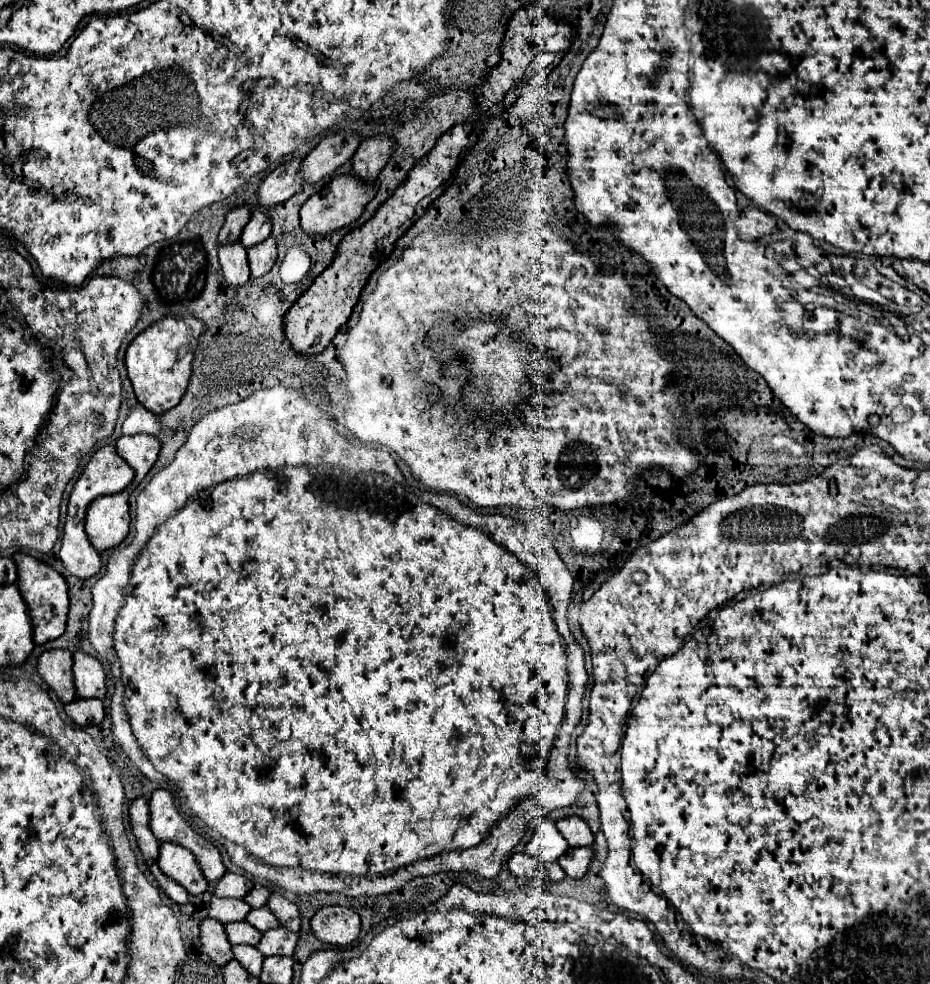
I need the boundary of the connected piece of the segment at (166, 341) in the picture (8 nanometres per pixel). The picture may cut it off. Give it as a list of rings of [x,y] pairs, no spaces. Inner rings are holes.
[[[166,316],[140,332],[126,350],[126,368],[132,380],[136,398],[154,414],[164,414],[174,408],[190,382],[192,360],[198,338],[204,334],[204,322],[196,316]]]

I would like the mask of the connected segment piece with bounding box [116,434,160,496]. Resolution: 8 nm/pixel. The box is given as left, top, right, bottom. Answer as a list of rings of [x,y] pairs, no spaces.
[[[134,434],[134,436],[122,436],[116,442],[116,450],[118,454],[134,468],[136,476],[132,486],[126,488],[126,492],[122,492],[124,496],[130,496],[130,492],[138,486],[138,482],[150,472],[150,468],[154,466],[158,452],[160,452],[160,440],[156,436],[150,434]]]

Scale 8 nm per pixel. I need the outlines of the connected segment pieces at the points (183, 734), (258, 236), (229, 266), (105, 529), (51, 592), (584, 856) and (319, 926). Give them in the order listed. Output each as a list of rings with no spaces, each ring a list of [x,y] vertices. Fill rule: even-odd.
[[[278,384],[274,388],[266,388],[266,390],[258,390],[254,392],[252,396],[236,402],[236,404],[228,404],[228,406],[222,406],[222,408],[216,408],[212,412],[208,412],[200,422],[196,422],[196,426],[192,428],[186,444],[176,452],[176,458],[170,466],[162,468],[150,482],[148,486],[140,492],[138,496],[138,510],[136,510],[136,536],[132,540],[130,546],[126,548],[116,548],[112,552],[112,556],[108,558],[108,566],[106,566],[106,574],[92,586],[92,600],[94,600],[94,606],[88,614],[88,622],[90,622],[90,634],[88,634],[88,640],[92,642],[92,646],[96,648],[96,652],[106,658],[110,662],[110,670],[112,670],[112,678],[116,680],[116,684],[120,682],[120,668],[122,668],[122,684],[124,684],[124,700],[122,700],[122,688],[120,686],[114,686],[114,694],[110,698],[110,718],[112,718],[112,736],[114,740],[120,744],[120,748],[126,752],[126,756],[138,766],[138,770],[154,780],[154,782],[164,782],[166,778],[170,778],[172,782],[176,782],[184,792],[186,792],[186,802],[190,806],[190,810],[210,828],[214,828],[216,832],[220,832],[224,838],[228,840],[222,840],[224,848],[228,850],[230,854],[230,860],[240,866],[242,870],[246,870],[248,874],[256,876],[256,878],[264,878],[276,886],[280,886],[282,890],[288,890],[292,894],[312,894],[312,892],[338,892],[338,894],[344,894],[344,896],[378,896],[378,894],[388,894],[388,892],[394,892],[394,890],[400,890],[408,880],[416,878],[416,876],[430,876],[430,874],[436,874],[436,872],[444,872],[444,870],[468,870],[468,872],[476,872],[484,878],[494,878],[500,868],[502,868],[502,862],[504,858],[508,856],[508,852],[522,840],[524,836],[524,830],[526,830],[526,824],[534,818],[540,818],[540,816],[546,816],[548,810],[534,804],[534,794],[540,786],[540,782],[544,780],[546,776],[546,764],[548,764],[548,752],[552,750],[552,744],[554,744],[554,738],[556,738],[556,730],[560,726],[560,720],[564,718],[564,698],[566,698],[566,692],[568,692],[568,672],[566,672],[566,652],[564,652],[564,646],[562,646],[562,638],[572,638],[572,632],[568,628],[568,600],[570,600],[570,592],[572,592],[572,584],[574,584],[574,578],[572,574],[566,570],[564,562],[560,560],[558,552],[554,550],[554,546],[550,544],[550,540],[546,536],[532,536],[526,532],[524,524],[514,520],[514,518],[508,518],[508,516],[502,516],[502,514],[478,514],[476,510],[464,506],[464,504],[458,502],[456,498],[452,498],[447,494],[439,493],[428,493],[425,496],[426,502],[420,502],[418,498],[406,498],[406,494],[402,494],[402,490],[396,488],[396,482],[390,480],[394,478],[396,482],[400,482],[400,468],[396,466],[394,458],[390,456],[388,450],[380,450],[380,448],[374,448],[374,446],[364,446],[364,444],[352,444],[348,438],[344,438],[342,434],[336,432],[336,428],[332,426],[332,416],[328,412],[322,412],[316,404],[308,402],[304,398],[304,394],[296,388],[290,388],[290,386],[284,386],[284,384]],[[524,564],[530,564],[536,568],[536,576],[540,578],[542,584],[532,584],[530,582],[530,576],[528,576],[528,568]]]
[[[254,210],[250,222],[244,226],[244,232],[242,232],[242,238],[240,238],[242,244],[244,244],[246,248],[250,248],[250,246],[254,246],[254,244],[266,240],[266,238],[270,236],[270,232],[272,232],[270,226],[272,226],[272,224],[270,224],[268,216],[266,216],[262,210]]]
[[[236,240],[232,244],[220,244],[218,254],[220,254],[220,266],[224,270],[228,284],[240,286],[250,280],[246,248],[240,244],[240,240]]]
[[[112,496],[96,498],[86,512],[86,534],[92,546],[118,546],[130,530],[128,504],[120,508],[124,516],[112,516]]]
[[[16,552],[14,562],[18,566],[18,590],[28,606],[28,614],[34,626],[34,642],[44,644],[56,640],[66,630],[66,614],[68,614],[68,584],[66,580],[48,564],[32,558],[30,554]]]
[[[572,846],[564,852],[564,856],[560,856],[558,862],[570,878],[582,878],[588,872],[594,854],[594,846]]]
[[[324,906],[310,920],[318,940],[332,946],[348,946],[360,934],[360,916],[344,906]]]

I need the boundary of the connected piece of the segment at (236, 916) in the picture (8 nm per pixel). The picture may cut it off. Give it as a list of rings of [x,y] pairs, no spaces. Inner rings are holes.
[[[214,896],[212,902],[210,902],[208,918],[214,918],[214,920],[218,920],[222,924],[228,924],[228,922],[244,920],[248,912],[250,912],[250,906],[244,900],[232,900],[232,898]]]

